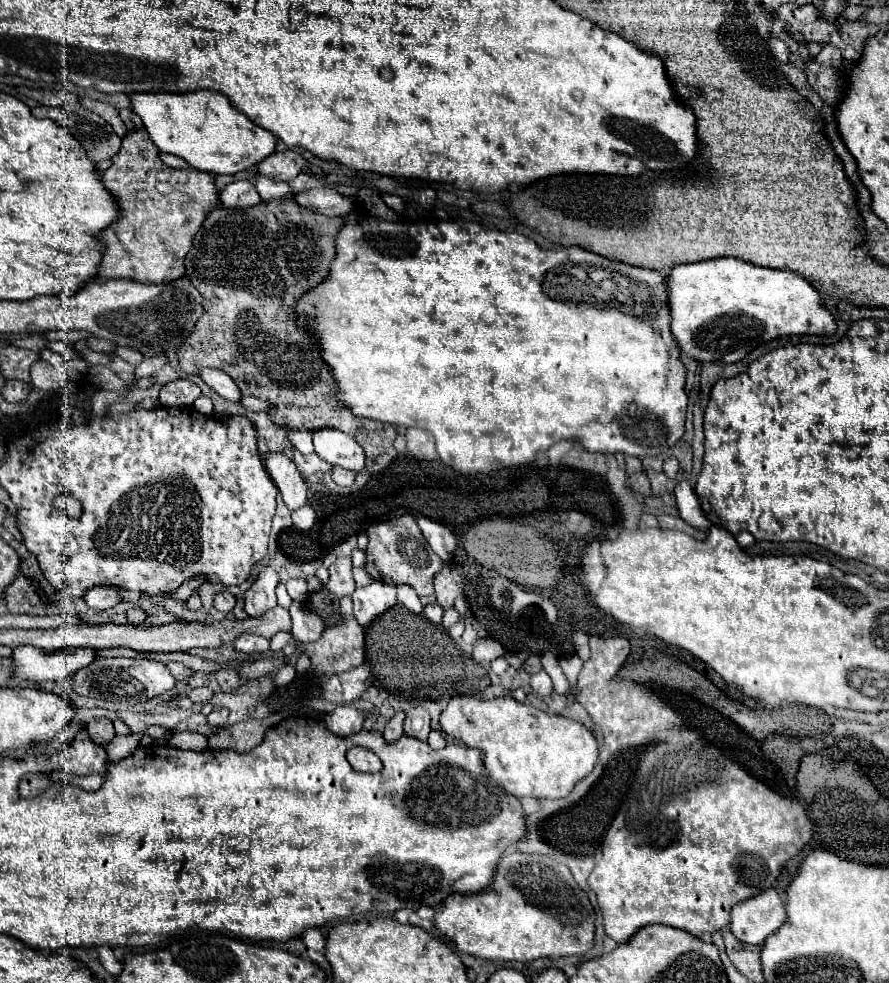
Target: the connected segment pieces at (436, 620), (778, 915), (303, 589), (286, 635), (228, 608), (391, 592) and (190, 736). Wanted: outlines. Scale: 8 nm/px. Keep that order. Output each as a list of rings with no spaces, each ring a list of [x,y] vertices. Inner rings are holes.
[[[427,603],[423,607],[423,617],[429,619],[433,625],[439,625],[441,623],[441,617],[443,617],[443,609],[437,603]]]
[[[767,889],[731,909],[731,925],[727,929],[747,945],[763,945],[785,921],[785,907],[775,889]]]
[[[289,579],[287,581],[287,591],[289,591],[291,599],[301,601],[307,595],[307,583],[301,581],[301,579]]]
[[[279,632],[277,635],[271,637],[271,651],[279,653],[289,641],[293,641],[294,638],[290,632]]]
[[[221,591],[215,595],[215,609],[223,611],[223,613],[231,613],[233,607],[235,607],[235,595],[229,593],[229,591]]]
[[[373,581],[367,587],[353,591],[353,611],[359,625],[369,625],[375,617],[379,617],[383,611],[391,609],[397,603],[395,587],[383,585],[379,581]]]
[[[173,733],[171,739],[167,741],[167,745],[175,747],[175,749],[191,749],[191,751],[201,751],[207,747],[207,737],[199,735],[199,733]]]

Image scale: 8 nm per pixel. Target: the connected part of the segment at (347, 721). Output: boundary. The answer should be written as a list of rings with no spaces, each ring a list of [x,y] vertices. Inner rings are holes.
[[[339,705],[335,711],[331,711],[329,715],[323,717],[323,723],[337,735],[347,737],[347,735],[355,735],[359,733],[361,725],[363,725],[365,713],[357,711],[355,707],[349,705]]]

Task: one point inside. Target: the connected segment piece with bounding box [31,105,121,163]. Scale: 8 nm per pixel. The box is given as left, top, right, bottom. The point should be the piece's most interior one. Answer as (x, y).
(96, 135)

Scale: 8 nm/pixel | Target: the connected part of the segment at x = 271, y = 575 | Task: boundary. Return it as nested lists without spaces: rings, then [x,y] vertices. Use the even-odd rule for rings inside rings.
[[[265,567],[257,581],[253,583],[253,587],[245,593],[245,611],[257,619],[263,613],[267,613],[267,609],[273,609],[277,605],[275,599],[275,587],[277,587],[277,573],[269,567]]]

